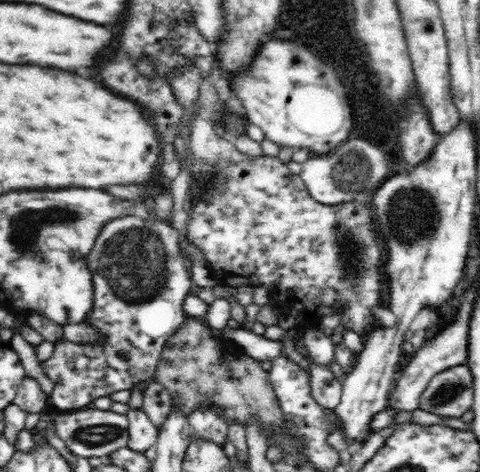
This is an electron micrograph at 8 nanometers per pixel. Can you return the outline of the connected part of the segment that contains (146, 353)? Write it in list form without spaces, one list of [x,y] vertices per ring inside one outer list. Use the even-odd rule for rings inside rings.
[[[120,217],[102,227],[91,250],[85,257],[91,272],[94,299],[85,323],[97,329],[103,340],[97,344],[73,343],[60,340],[54,344],[52,356],[40,363],[44,373],[54,382],[49,395],[60,410],[84,409],[97,397],[106,397],[114,391],[132,390],[137,383],[147,382],[155,375],[168,336],[178,331],[186,318],[182,303],[192,287],[190,269],[186,267],[186,254],[180,243],[178,230],[157,219]]]

